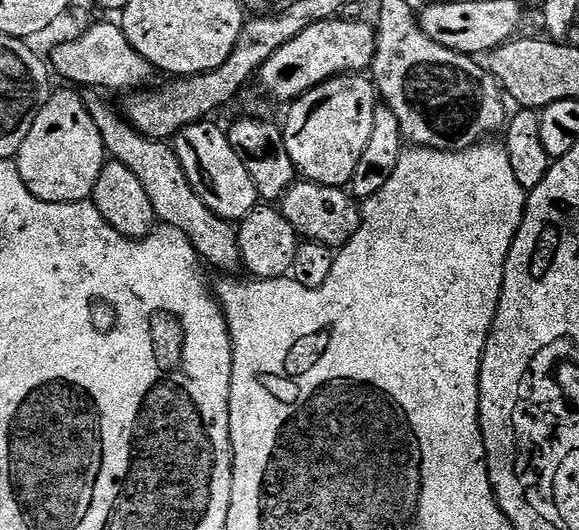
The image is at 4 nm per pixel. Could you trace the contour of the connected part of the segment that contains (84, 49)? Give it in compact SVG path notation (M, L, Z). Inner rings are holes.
M115 21L96 22L89 30L81 32L69 42L60 42L52 50L50 66L65 78L65 83L76 88L99 88L101 91L124 90L135 92L153 81L154 67L126 40L124 31ZM149 81L149 82L148 82ZM73 82L73 83L72 83Z

